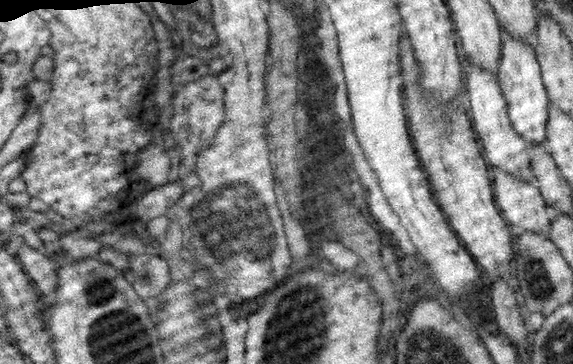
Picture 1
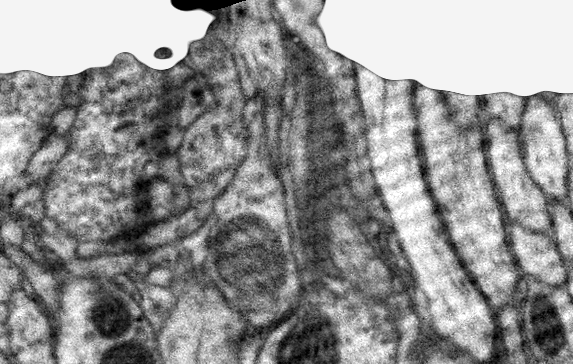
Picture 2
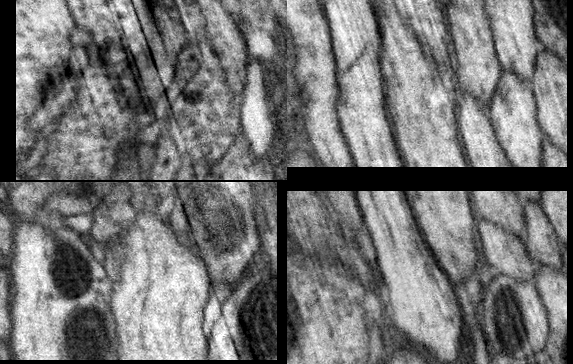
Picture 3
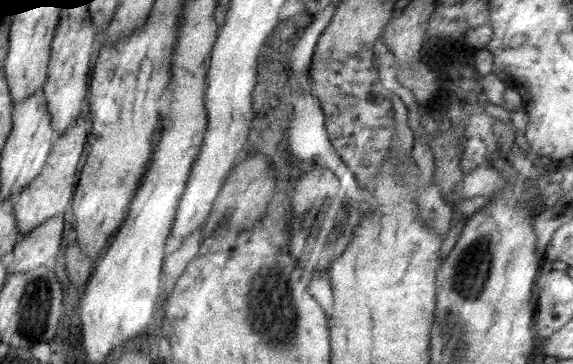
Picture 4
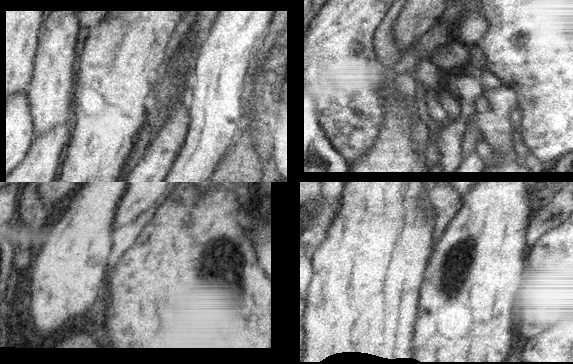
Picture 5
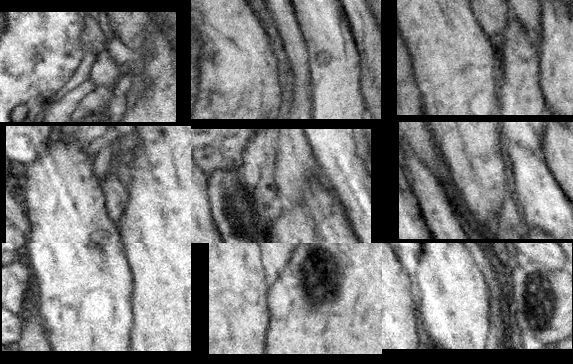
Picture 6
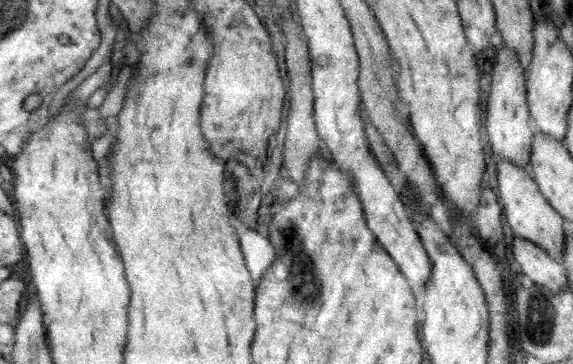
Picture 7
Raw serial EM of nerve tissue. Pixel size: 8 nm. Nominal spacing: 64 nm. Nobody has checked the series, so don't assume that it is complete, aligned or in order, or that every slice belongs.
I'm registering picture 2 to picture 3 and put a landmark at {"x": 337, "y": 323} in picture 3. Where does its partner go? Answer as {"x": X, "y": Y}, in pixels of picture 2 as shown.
{"x": 374, "y": 340}

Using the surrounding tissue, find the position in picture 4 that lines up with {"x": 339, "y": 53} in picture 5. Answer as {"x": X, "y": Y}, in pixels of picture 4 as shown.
{"x": 340, "y": 67}

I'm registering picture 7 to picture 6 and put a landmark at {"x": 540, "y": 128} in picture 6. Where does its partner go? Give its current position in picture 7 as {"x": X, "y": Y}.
{"x": 524, "y": 132}

